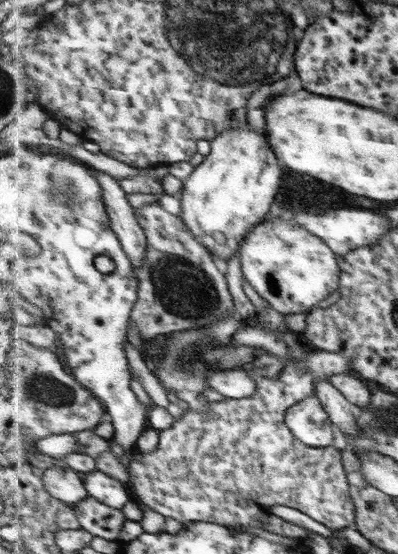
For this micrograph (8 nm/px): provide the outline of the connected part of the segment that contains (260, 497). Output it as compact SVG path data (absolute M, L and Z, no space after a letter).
M318 350L300 362L289 361L283 373L273 379L261 375L252 363L246 363L243 369L258 385L251 397L213 401L208 411L193 411L186 407L182 417L174 420L170 428L160 431L160 444L155 451L143 451L133 457L129 464L129 485L134 500L185 526L204 521L230 527L233 531L241 531L235 526L264 529L263 517L269 515L269 508L281 505L299 510L333 531L354 527L357 515L343 467L342 451L333 446L315 448L305 445L292 434L286 422L289 409L318 393L318 379L330 380L339 373L352 373L350 361L342 353Z

